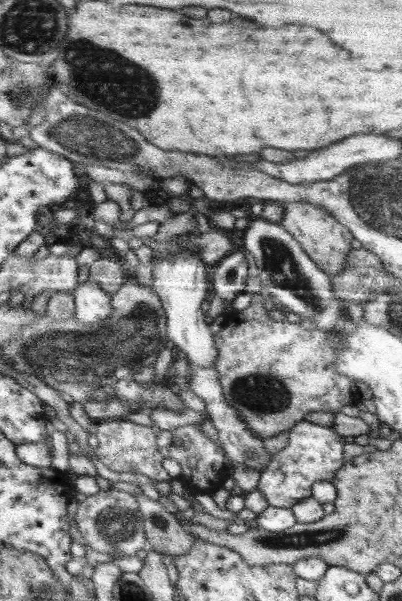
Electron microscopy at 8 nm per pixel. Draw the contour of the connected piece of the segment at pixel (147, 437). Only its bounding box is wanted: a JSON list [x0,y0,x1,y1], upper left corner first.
[94,419,172,482]

